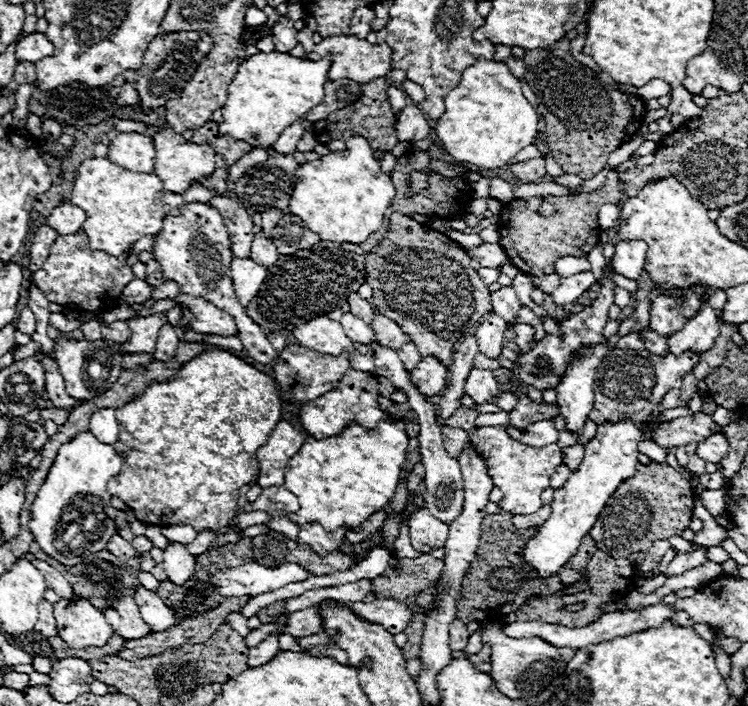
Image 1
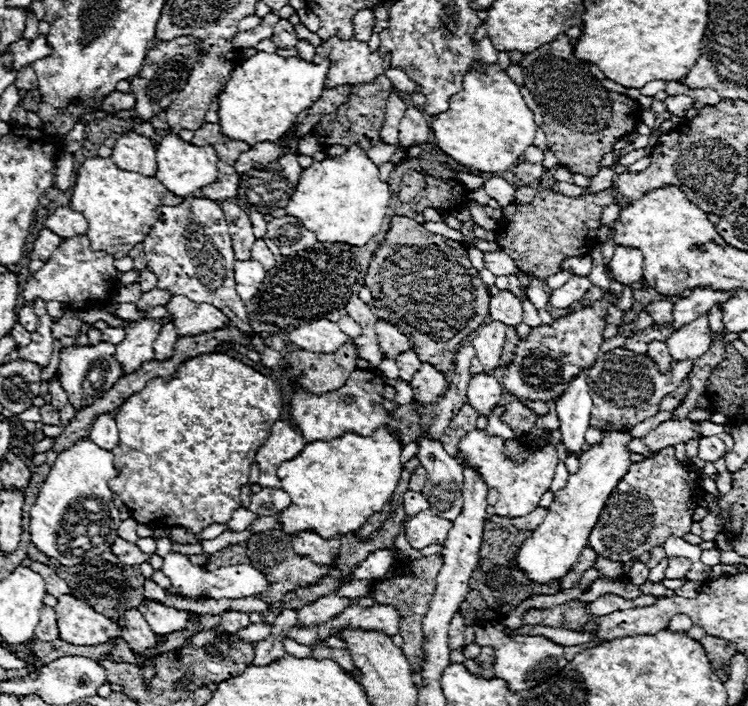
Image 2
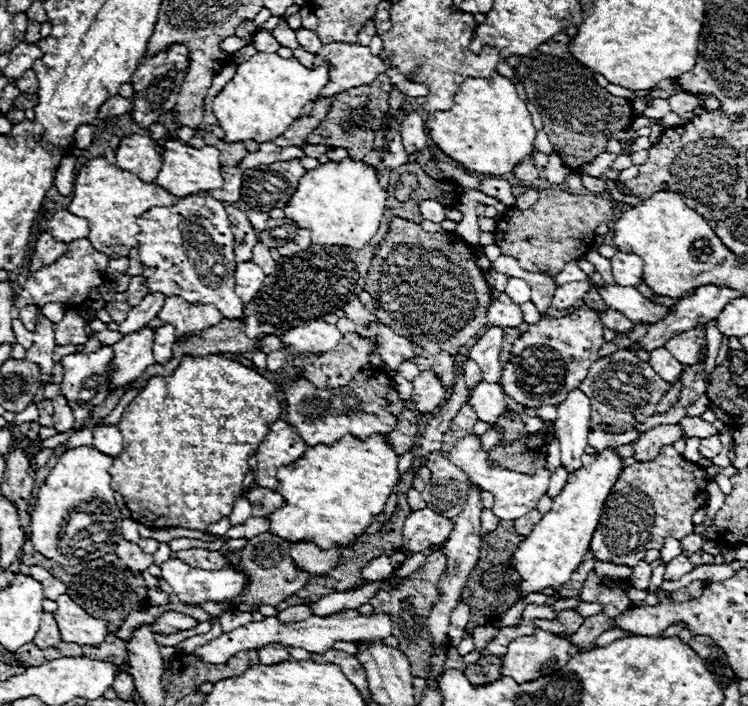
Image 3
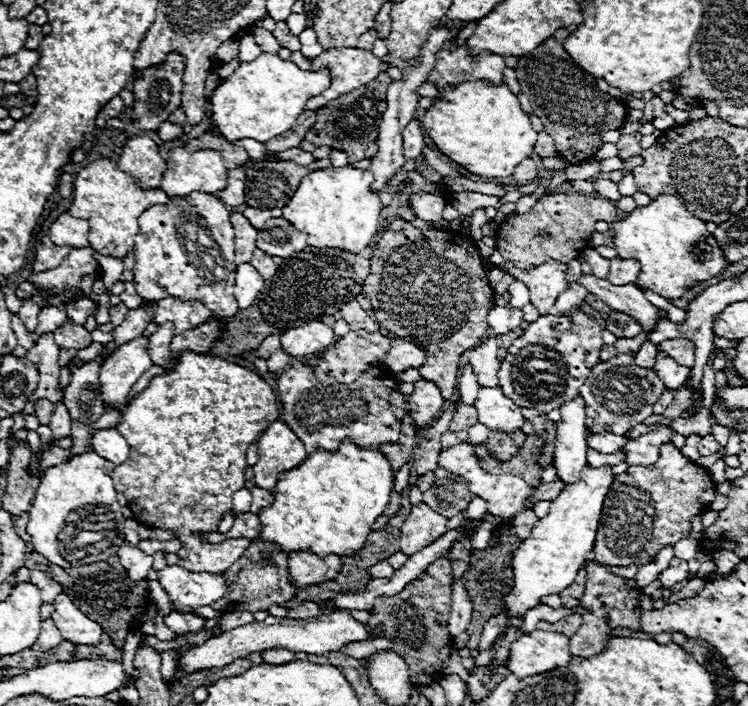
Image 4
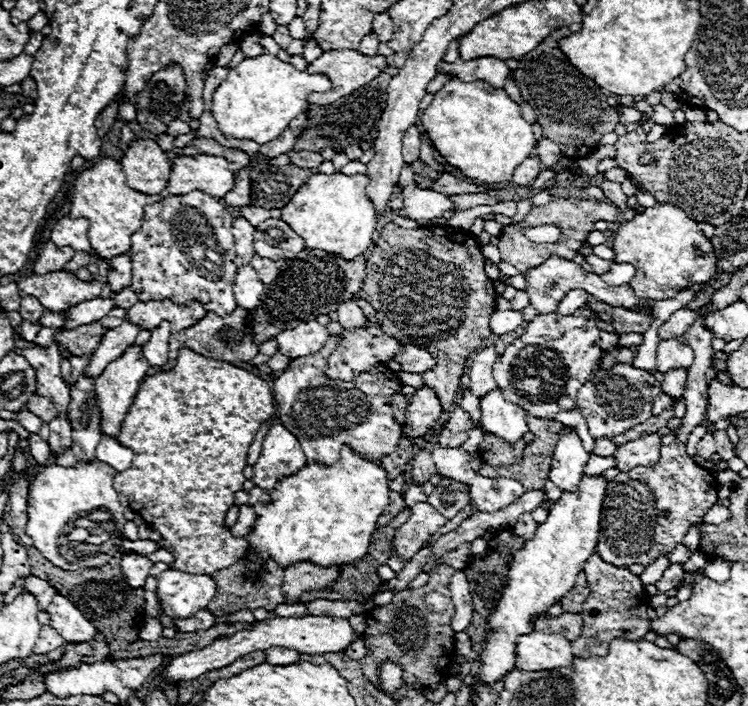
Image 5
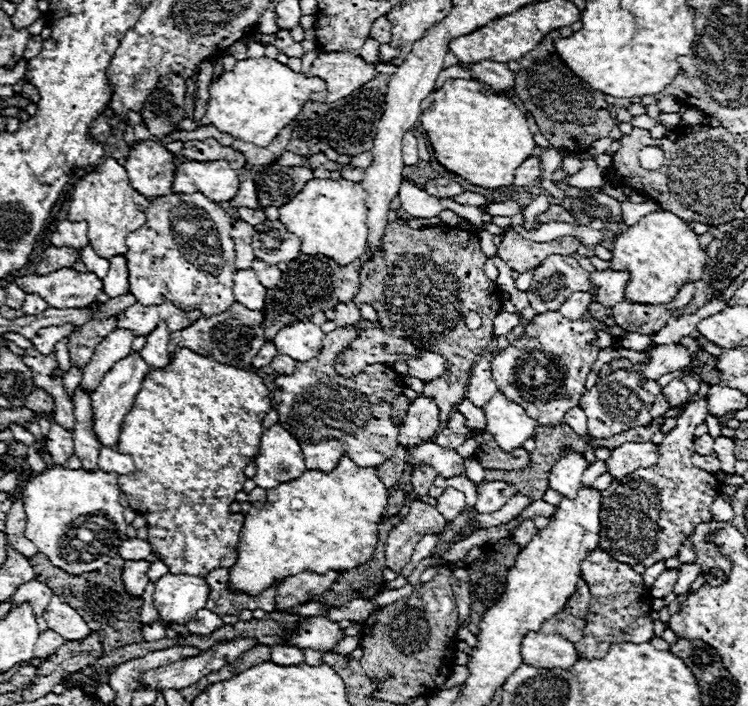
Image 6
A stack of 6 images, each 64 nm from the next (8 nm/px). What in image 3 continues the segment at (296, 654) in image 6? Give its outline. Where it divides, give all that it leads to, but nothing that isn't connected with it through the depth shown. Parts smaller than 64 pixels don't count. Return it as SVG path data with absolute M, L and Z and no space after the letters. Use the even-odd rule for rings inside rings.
M274 642L274 644L266 644L258 648L258 658L260 658L260 664L276 664L290 658L290 654L282 644Z

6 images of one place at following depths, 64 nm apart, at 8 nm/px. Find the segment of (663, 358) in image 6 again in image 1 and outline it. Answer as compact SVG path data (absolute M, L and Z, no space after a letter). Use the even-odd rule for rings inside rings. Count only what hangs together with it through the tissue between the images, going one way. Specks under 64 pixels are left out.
M710 304L702 306L702 312L698 316L690 318L678 334L668 338L668 348L678 356L678 352L692 350L692 352L706 352L714 346L714 340L720 332L722 318L716 316L716 310Z

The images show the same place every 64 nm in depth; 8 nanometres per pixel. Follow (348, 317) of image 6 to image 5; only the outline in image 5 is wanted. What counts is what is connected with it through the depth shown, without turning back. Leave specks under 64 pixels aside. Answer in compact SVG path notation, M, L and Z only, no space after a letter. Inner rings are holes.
M348 300L344 304L340 304L338 308L338 322L344 326L344 328L366 328L370 326L368 318L364 316L364 312L358 308L356 300Z

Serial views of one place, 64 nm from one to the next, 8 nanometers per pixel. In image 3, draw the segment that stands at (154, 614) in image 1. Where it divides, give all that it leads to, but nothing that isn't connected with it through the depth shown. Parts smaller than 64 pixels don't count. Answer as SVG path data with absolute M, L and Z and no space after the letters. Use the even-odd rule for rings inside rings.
M168 610L164 612L160 618L156 618L150 626L154 632L160 632L160 634L174 634L174 632L182 632L182 630L190 630L192 626L196 626L198 622L186 614L180 614L180 612L174 612L174 610Z

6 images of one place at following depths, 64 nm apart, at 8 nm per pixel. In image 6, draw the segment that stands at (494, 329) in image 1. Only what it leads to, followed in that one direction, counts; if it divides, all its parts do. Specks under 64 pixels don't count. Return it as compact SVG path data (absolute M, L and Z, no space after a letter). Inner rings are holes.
M494 352L480 356L480 360L470 370L470 382L466 386L466 398L470 398L480 408L486 404L486 400L490 400L490 396L494 396L494 392L498 392L498 386L494 384L490 372L492 356Z

